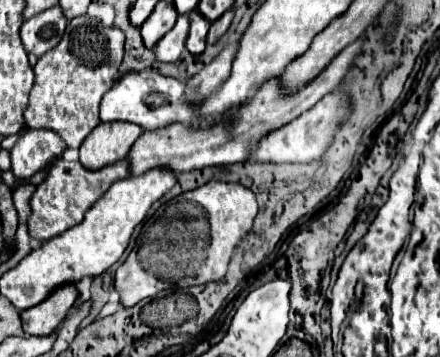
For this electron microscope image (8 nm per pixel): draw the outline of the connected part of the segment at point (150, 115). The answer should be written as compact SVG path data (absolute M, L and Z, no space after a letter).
M140 70L140 72L126 72L118 76L114 86L102 96L100 102L100 120L112 122L112 120L128 120L138 124L142 130L156 130L166 128L174 122L190 124L194 122L194 110L198 106L186 106L184 102L184 82L176 78L162 76L154 70Z

